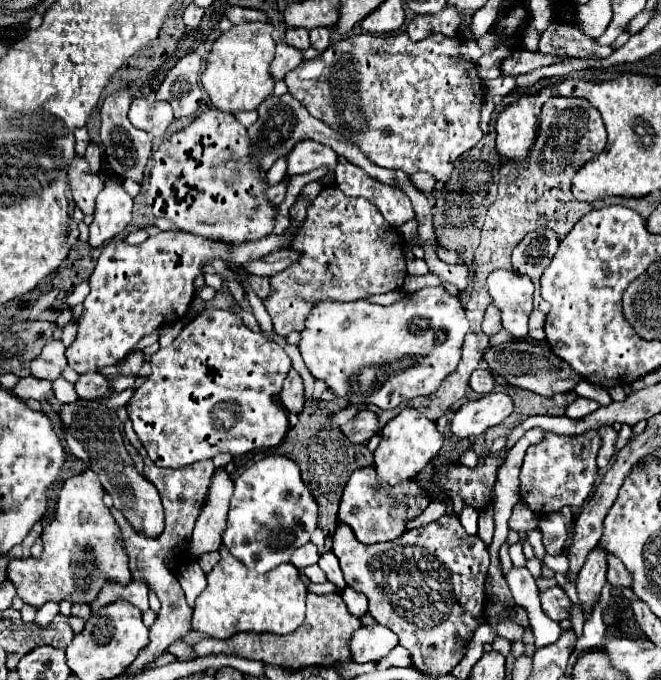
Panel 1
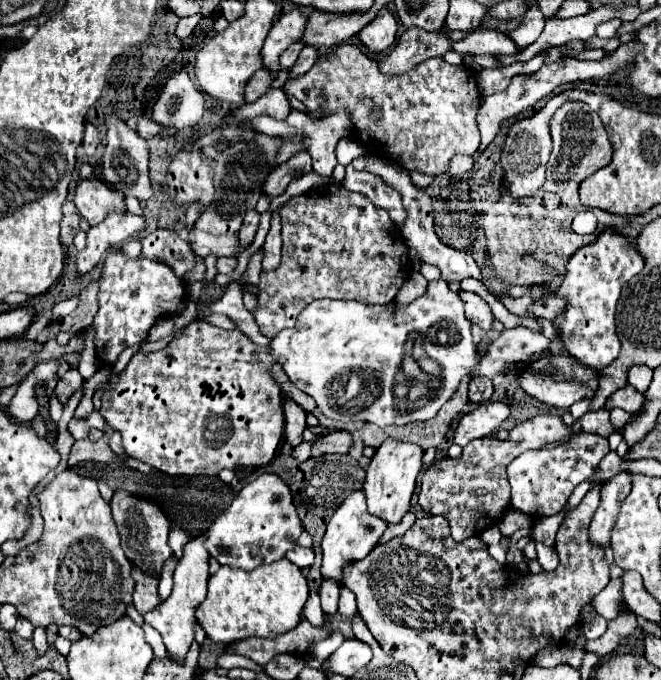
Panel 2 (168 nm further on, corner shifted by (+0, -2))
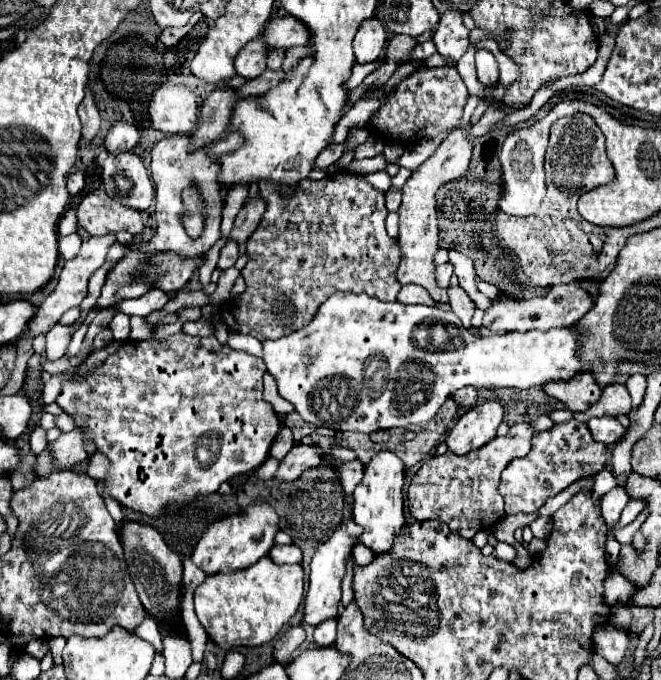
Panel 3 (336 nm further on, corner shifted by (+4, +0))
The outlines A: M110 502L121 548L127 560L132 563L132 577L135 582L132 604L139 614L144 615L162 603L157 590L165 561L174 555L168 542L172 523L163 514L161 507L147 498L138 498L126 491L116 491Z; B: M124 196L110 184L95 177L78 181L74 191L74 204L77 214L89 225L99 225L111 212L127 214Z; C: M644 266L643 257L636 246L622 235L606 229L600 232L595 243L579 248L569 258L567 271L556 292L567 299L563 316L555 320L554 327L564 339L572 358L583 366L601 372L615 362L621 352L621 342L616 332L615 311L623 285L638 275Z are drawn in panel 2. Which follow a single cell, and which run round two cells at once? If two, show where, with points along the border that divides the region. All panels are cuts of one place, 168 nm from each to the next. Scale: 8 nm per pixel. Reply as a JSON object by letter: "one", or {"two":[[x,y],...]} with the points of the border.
{"A":{"two":[[132,566],[137,566],[158,580]]},"B":"one","C":"one"}

